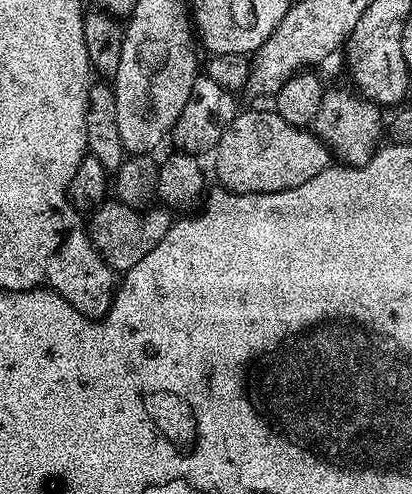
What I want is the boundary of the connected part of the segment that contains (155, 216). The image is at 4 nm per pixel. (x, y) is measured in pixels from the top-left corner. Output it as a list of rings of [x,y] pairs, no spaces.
[[[106,201],[91,212],[86,226],[92,243],[113,272],[128,273],[134,265],[138,265],[138,261],[142,261],[142,257],[146,257],[146,253],[150,253],[150,249],[154,249],[154,245],[158,245],[158,241],[166,237],[173,222],[173,212],[163,205],[141,209],[119,201]]]

